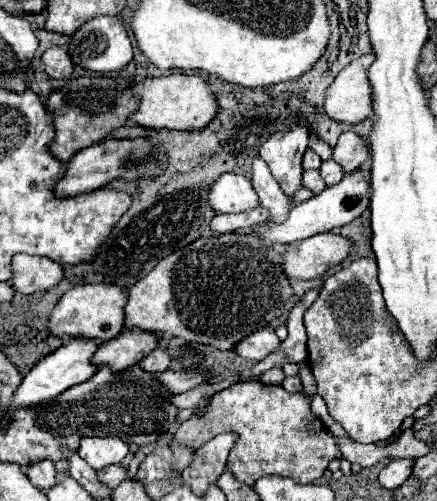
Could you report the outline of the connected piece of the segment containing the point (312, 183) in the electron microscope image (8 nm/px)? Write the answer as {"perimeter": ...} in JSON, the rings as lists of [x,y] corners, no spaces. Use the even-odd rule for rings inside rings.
{"perimeter":[[[305,170],[305,174],[303,174],[303,186],[309,188],[309,190],[313,190],[315,194],[321,194],[321,190],[327,188],[325,182],[321,180],[319,170]]]}

